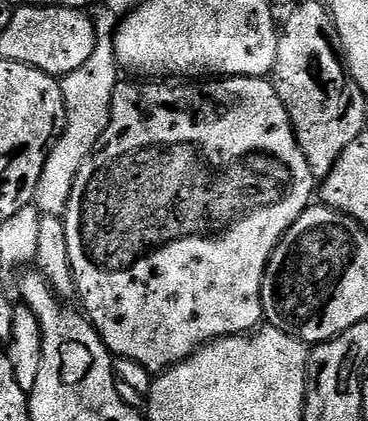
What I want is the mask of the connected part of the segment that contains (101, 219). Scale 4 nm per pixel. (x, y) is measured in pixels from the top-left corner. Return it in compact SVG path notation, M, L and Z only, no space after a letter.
M223 77L206 79L201 83L162 84L154 79L130 80L134 81L116 86L114 97L109 98L110 125L102 132L94 152L86 158L76 175L64 220L68 259L74 272L77 296L82 296L81 308L85 316L115 358L135 361L149 369L151 374L158 375L181 361L187 361L211 341L250 335L263 324L262 280L266 277L266 264L282 236L297 223L298 216L310 208L310 196L316 193L316 178L300 151L294 128L290 126L290 116L274 90L273 80L266 77Z

